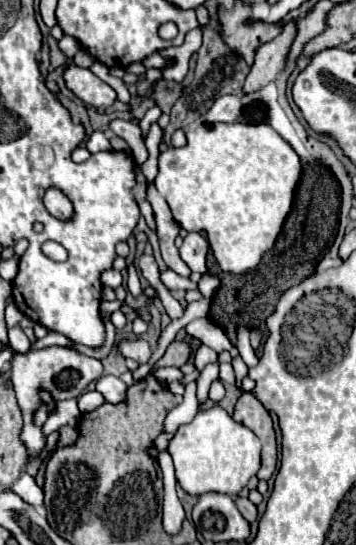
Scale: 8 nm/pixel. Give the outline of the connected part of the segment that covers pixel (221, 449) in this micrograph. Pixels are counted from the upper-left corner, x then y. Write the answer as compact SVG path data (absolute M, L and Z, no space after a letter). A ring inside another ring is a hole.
M219 406L197 412L189 424L179 426L175 436L167 442L165 452L173 460L179 486L191 496L207 492L237 496L247 486L249 478L257 474L261 464L259 438L249 428L233 422L233 418Z

